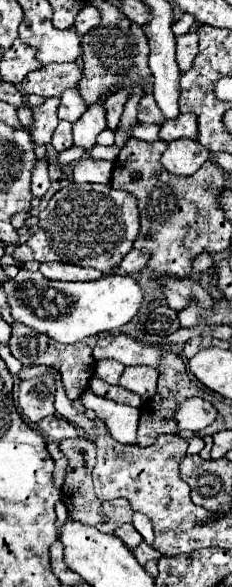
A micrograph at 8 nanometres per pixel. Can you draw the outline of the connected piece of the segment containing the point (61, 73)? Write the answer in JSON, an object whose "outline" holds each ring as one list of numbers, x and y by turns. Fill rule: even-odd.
{"outline":[[50,63,44,65,22,81,24,93,36,93,44,97,60,97,64,89,76,87,82,79,82,69,76,63]]}

